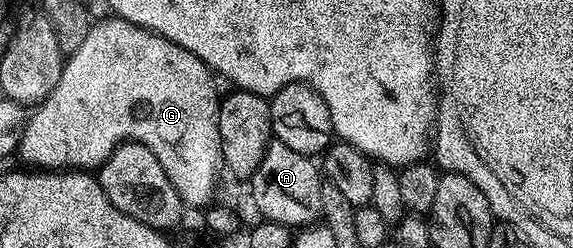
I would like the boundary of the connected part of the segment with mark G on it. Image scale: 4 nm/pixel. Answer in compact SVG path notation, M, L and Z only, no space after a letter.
M118 16L106 17L101 19L100 22L98 19L92 25L85 36L85 40L81 40L81 48L77 48L77 52L73 52L64 61L61 80L57 80L53 92L49 92L49 96L30 111L27 127L17 151L18 157L28 167L38 168L43 172L62 172L64 170L91 172L102 166L103 161L123 142L140 142L149 148L149 152L153 152L153 156L157 156L161 168L165 168L165 176L169 176L173 188L179 193L183 203L188 207L210 207L216 201L215 185L219 182L219 170L221 174L224 169L223 153L221 152L221 132L219 131L219 103L221 98L220 95L215 95L215 86L211 83L211 78L213 79L212 71L207 69L207 66L200 58L193 56L193 52L173 44L169 39L161 37L160 34L154 34L151 30L142 30L137 24Z

